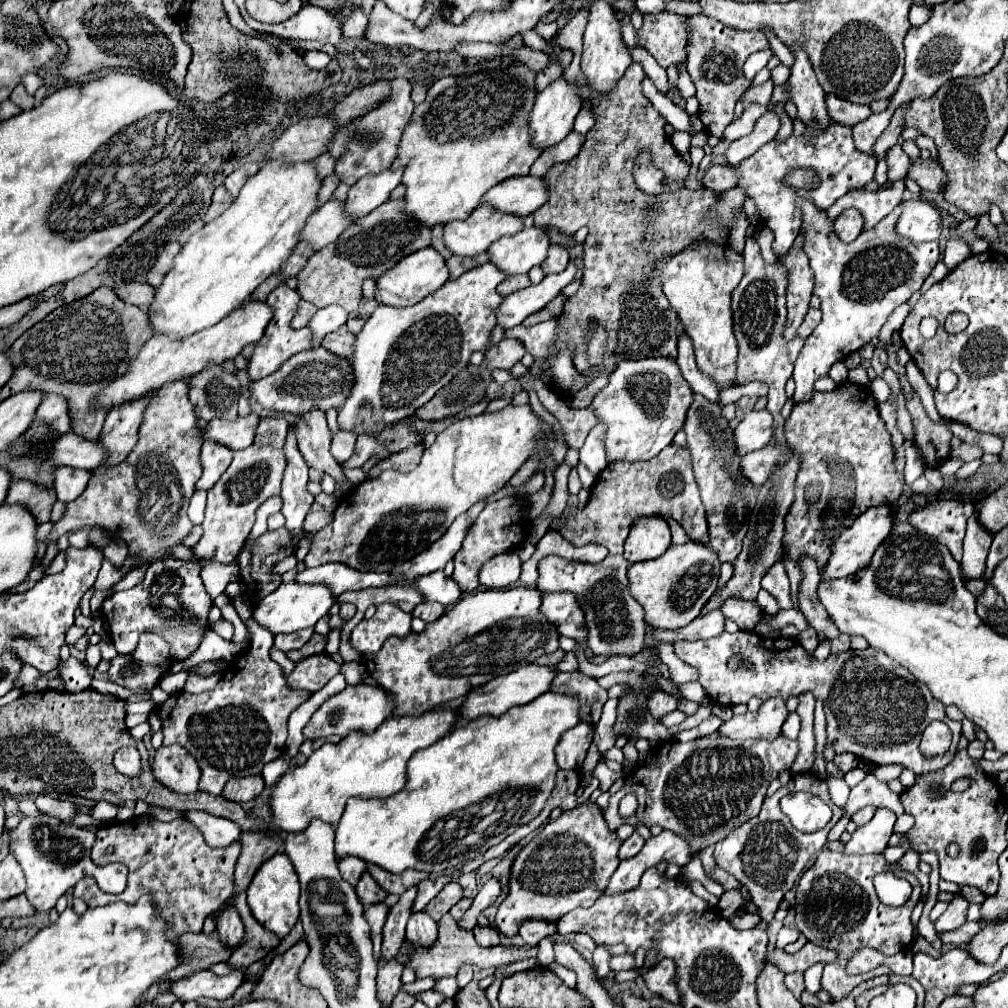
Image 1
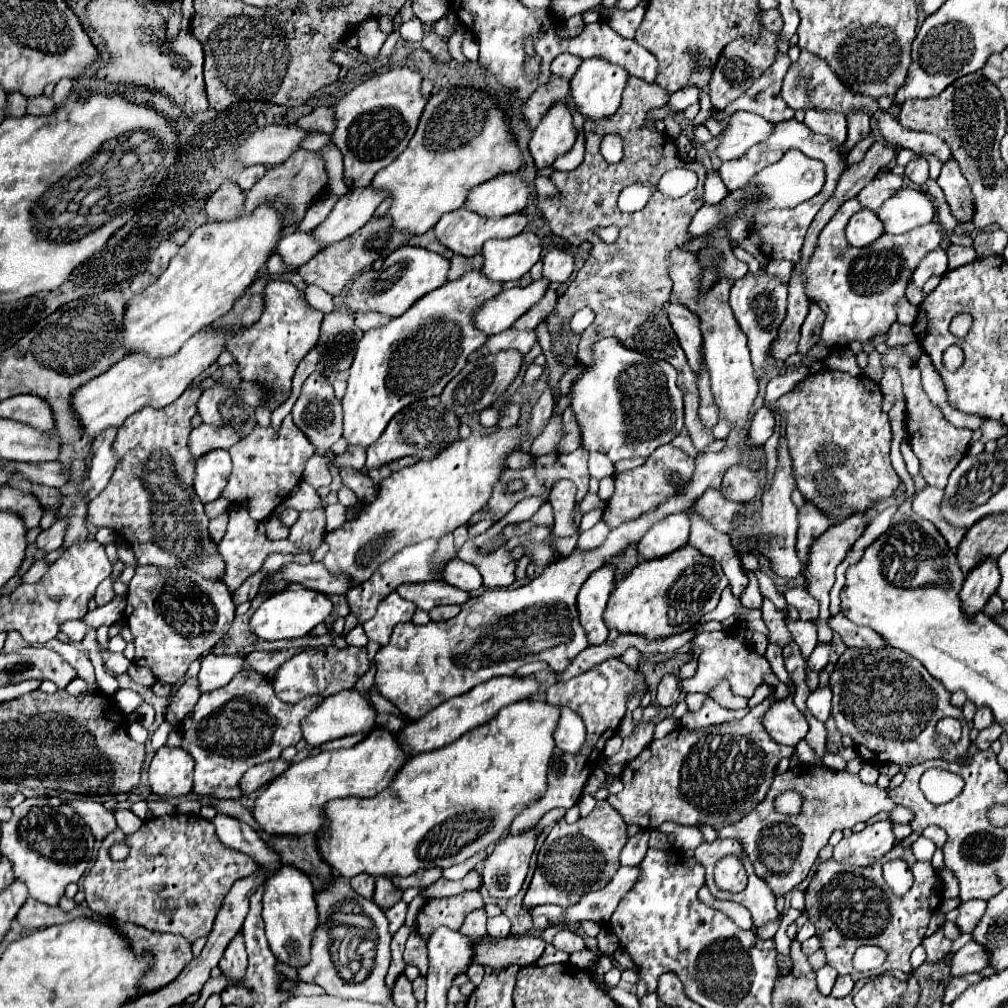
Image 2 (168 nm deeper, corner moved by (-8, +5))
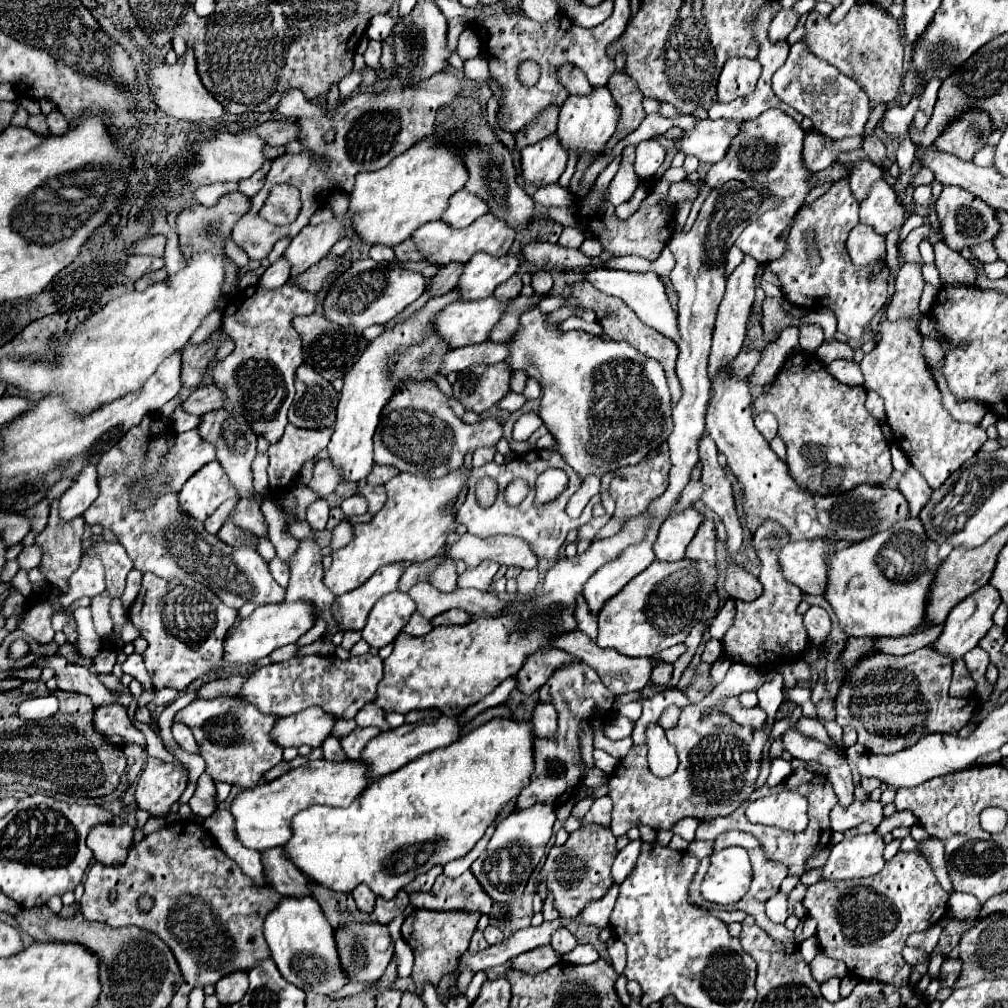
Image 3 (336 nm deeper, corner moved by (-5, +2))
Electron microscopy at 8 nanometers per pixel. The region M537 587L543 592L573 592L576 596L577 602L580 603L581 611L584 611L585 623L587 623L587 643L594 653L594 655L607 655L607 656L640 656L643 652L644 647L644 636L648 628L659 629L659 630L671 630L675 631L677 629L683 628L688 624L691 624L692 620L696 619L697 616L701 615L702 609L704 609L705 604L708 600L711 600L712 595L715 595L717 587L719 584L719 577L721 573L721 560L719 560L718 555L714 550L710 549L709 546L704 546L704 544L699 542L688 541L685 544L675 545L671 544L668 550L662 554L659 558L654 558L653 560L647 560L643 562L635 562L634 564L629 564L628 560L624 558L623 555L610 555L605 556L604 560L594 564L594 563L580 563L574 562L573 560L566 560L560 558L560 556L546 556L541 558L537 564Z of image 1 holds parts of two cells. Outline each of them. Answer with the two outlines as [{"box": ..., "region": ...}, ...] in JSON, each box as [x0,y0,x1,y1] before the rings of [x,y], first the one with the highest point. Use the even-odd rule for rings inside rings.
[{"box":[628,542,721,630],"region":[[[699,542],[671,544],[659,558],[635,562],[628,568],[631,596],[644,610],[648,628],[671,630],[683,628],[701,615],[702,609],[715,595],[721,573],[721,560],[714,550]]]},{"box":[537,555,647,656],"region":[[[623,555],[605,556],[604,560],[594,563],[580,563],[566,560],[560,556],[546,556],[537,564],[537,587],[543,592],[573,592],[577,602],[580,603],[581,611],[584,611],[585,623],[587,623],[587,643],[594,655],[607,656],[640,656],[644,647],[644,636],[647,632],[647,624],[644,620],[644,610],[636,599],[631,596],[628,588],[627,572],[630,568],[628,560]]]}]

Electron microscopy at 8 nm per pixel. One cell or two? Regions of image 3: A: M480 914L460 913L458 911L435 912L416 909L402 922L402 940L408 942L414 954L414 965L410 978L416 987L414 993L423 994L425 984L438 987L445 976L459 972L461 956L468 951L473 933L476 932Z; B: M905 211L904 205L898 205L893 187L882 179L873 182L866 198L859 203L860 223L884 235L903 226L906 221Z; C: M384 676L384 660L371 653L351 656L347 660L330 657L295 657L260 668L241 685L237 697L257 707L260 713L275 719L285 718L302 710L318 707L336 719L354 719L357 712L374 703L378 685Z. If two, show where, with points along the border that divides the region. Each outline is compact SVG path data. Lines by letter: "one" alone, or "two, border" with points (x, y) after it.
A: one
B: one
C: one

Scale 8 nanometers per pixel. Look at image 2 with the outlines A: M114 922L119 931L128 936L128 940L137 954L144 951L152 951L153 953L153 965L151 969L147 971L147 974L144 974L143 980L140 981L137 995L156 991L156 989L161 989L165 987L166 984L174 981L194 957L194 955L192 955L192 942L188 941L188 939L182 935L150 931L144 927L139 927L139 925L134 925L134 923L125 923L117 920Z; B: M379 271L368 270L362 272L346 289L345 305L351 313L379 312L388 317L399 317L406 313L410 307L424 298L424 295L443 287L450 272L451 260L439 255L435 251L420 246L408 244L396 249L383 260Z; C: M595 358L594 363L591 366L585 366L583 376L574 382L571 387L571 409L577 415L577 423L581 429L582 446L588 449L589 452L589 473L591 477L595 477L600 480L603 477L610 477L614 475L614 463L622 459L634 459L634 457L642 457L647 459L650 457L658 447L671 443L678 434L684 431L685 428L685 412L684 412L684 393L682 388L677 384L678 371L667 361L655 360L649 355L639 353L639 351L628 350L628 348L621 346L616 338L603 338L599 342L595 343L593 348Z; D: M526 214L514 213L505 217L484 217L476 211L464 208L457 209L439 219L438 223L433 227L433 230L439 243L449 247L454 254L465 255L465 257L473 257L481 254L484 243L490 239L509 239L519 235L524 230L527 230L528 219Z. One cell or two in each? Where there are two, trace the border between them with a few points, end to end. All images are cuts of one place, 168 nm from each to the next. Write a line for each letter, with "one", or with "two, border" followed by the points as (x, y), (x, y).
A: one
B: one
C: two, border (589, 452), (596, 449), (601, 450), (613, 463)
D: one

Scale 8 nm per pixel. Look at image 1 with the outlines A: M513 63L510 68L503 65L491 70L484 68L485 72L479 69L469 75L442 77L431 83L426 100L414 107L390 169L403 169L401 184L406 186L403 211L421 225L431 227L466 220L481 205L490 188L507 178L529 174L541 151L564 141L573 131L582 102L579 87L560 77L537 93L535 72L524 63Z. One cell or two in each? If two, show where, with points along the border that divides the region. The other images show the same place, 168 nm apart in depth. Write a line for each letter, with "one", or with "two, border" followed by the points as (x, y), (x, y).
A: two, border (537, 93), (531, 105), (527, 127), (531, 143), (541, 150)

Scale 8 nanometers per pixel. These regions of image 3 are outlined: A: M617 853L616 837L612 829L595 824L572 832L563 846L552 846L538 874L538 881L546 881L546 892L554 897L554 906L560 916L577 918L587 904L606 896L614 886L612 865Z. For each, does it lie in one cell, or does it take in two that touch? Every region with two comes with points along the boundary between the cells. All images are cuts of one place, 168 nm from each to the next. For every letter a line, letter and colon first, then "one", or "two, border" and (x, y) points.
A: one

